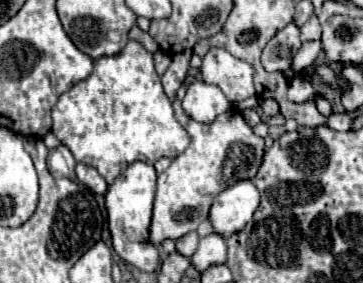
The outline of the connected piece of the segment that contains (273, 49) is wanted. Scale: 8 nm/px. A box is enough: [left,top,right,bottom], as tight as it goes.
[261,22,301,72]

